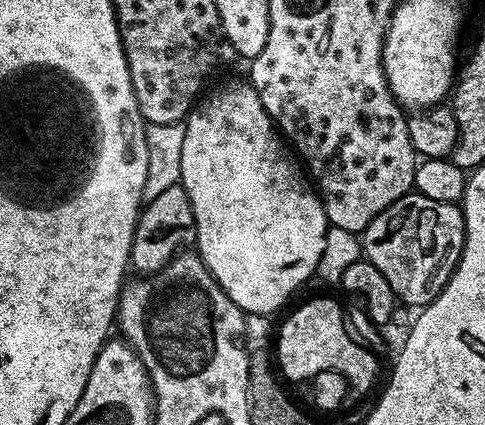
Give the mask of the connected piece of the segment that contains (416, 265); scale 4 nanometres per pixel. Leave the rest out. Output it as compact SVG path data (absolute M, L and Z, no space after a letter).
M409 192L392 207L380 211L360 234L365 260L371 261L392 287L395 298L406 305L425 307L444 291L454 273L466 238L466 220L457 204L436 203Z

